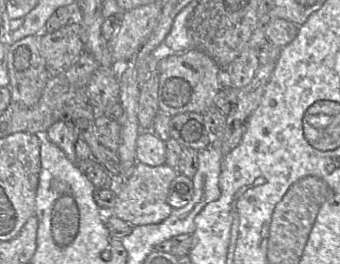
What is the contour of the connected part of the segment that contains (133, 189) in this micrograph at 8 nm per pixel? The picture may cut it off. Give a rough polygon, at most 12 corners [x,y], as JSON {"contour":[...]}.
{"contour":[[137,161],[111,177],[111,212],[133,227],[162,222],[176,168]]}

